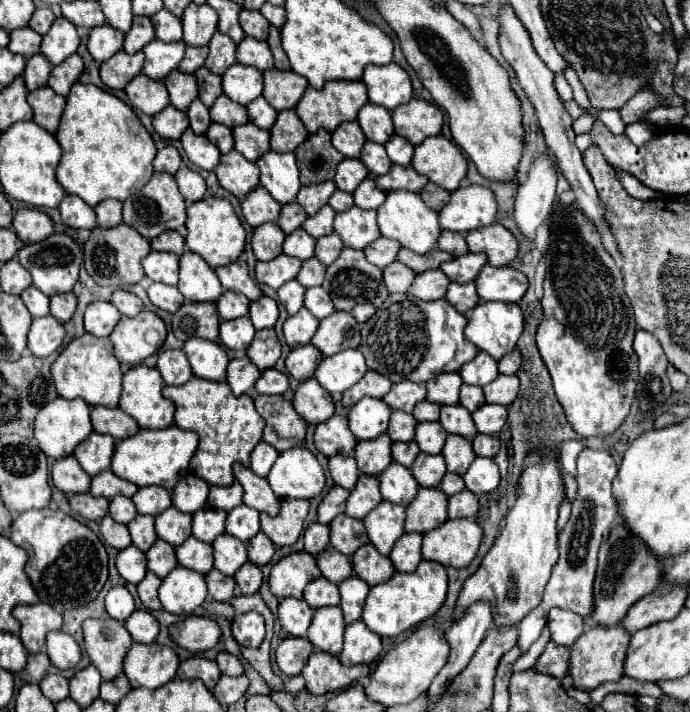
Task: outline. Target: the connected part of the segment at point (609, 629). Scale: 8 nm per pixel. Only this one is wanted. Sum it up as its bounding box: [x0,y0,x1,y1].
[569,622,631,690]

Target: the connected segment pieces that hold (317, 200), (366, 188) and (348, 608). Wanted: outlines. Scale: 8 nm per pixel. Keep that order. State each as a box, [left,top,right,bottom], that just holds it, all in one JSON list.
[[297,182,335,216],[353,178,385,210],[339,574,369,624]]

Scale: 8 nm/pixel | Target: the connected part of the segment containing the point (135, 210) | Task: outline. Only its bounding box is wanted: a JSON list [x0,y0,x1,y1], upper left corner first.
[123,172,185,240]

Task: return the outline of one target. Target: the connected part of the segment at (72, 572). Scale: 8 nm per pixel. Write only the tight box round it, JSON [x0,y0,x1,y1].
[11,510,107,612]

